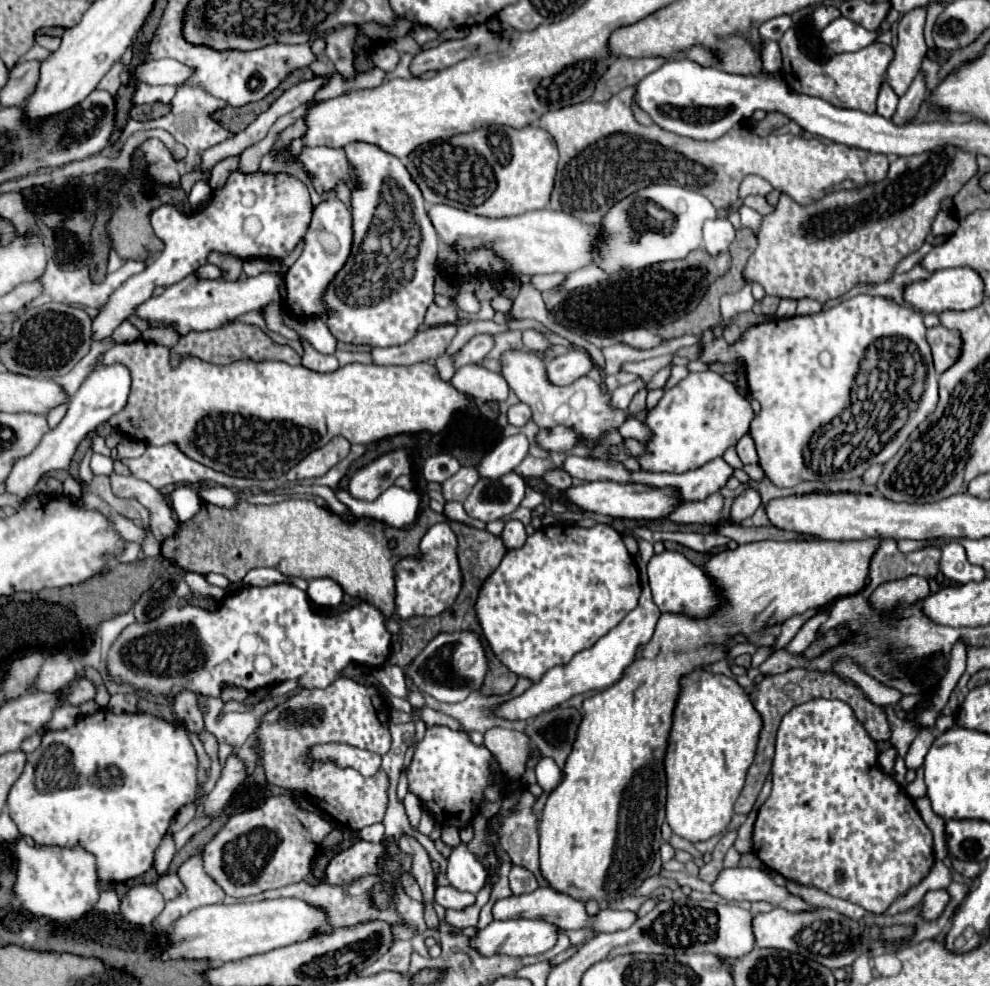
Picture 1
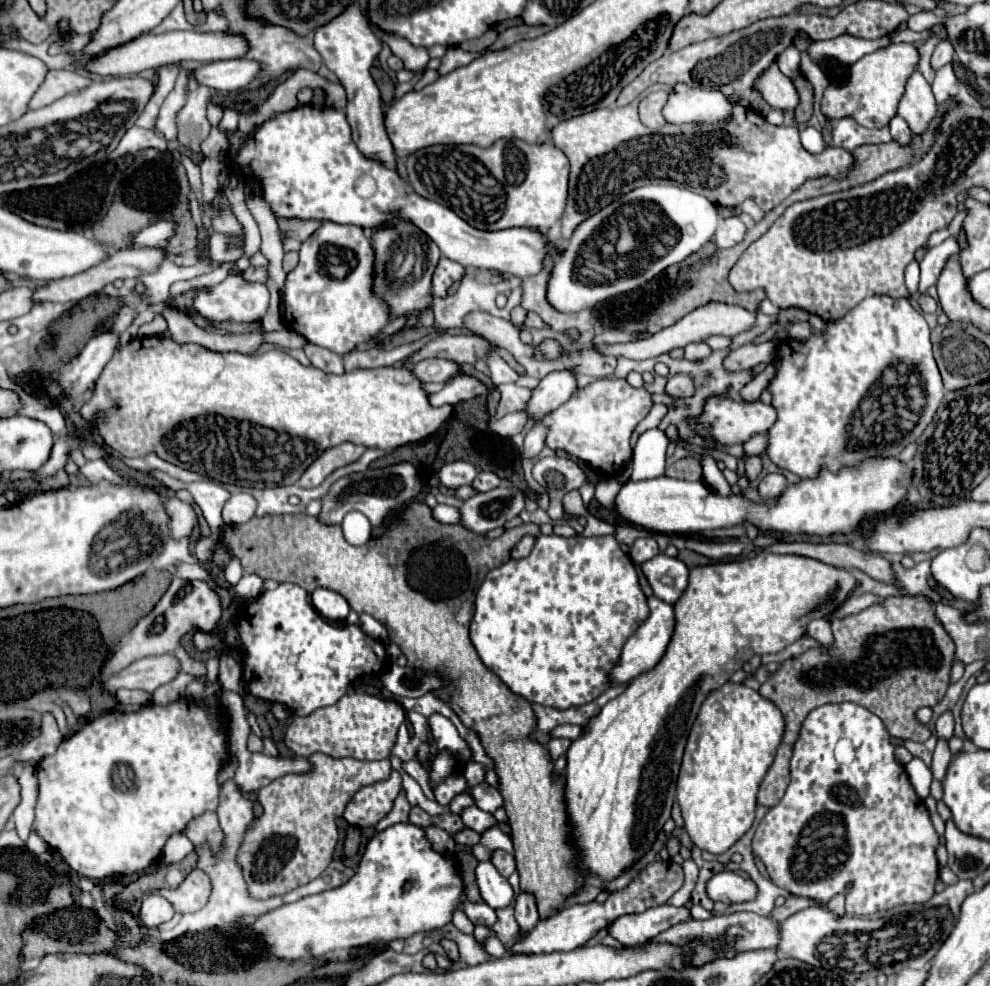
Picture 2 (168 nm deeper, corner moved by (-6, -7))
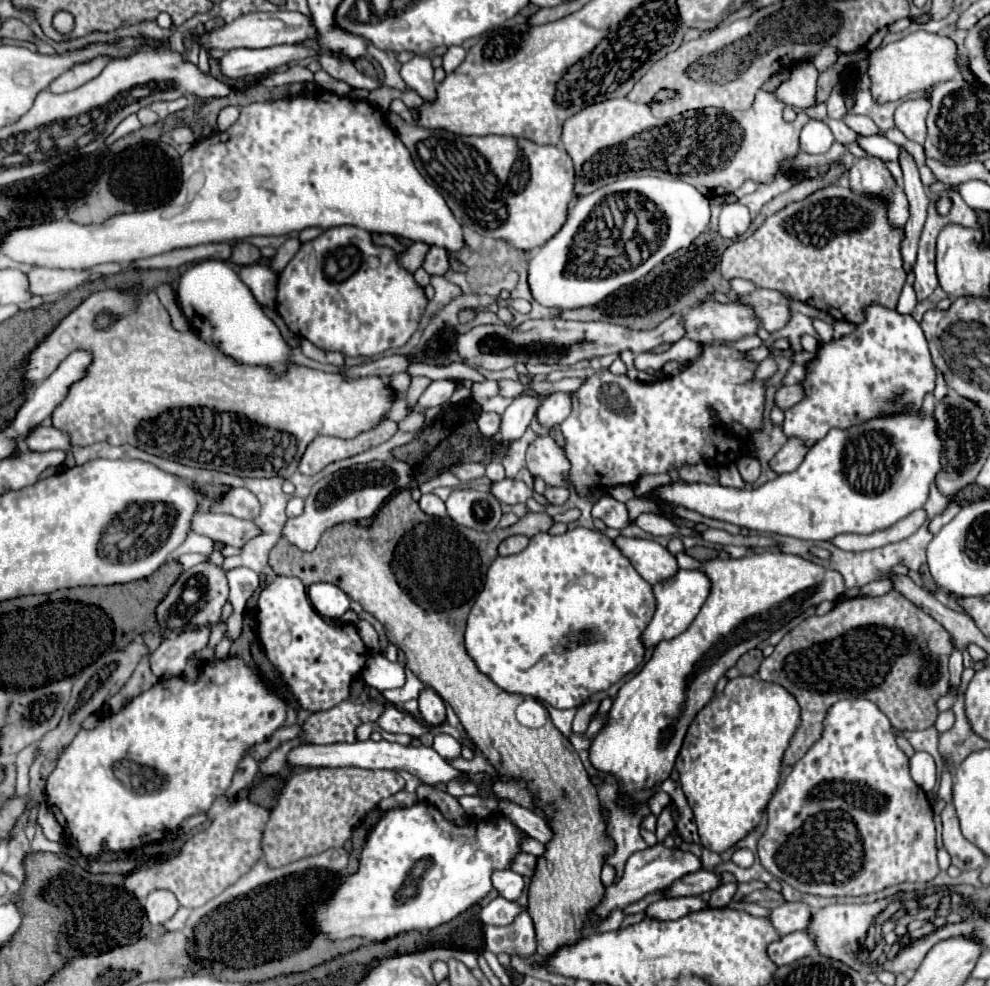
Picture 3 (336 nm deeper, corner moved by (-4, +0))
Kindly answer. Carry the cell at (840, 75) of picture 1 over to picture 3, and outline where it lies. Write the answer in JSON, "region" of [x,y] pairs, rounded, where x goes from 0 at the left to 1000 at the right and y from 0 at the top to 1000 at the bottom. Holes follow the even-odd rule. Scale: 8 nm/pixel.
{"region":[[[921,32],[905,43],[895,45],[893,49],[887,49],[879,53],[879,67],[877,75],[881,79],[881,97],[885,103],[899,103],[899,101],[909,101],[917,97],[919,93],[933,93],[943,89],[943,85],[952,85],[956,81],[962,81],[968,73],[968,49],[966,43],[960,41],[958,37],[949,34],[939,34],[939,32]]]}

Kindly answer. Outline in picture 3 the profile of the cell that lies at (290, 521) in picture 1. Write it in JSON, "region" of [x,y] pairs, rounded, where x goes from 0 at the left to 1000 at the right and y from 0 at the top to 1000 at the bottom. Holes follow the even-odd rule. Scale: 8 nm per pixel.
{"region":[[[402,497],[380,519],[374,535],[347,529],[331,535],[317,560],[303,560],[289,546],[273,560],[273,574],[279,582],[299,584],[309,594],[333,590],[364,611],[366,617],[388,635],[392,649],[410,663],[410,677],[430,696],[436,696],[448,712],[459,718],[471,744],[503,779],[505,789],[527,789],[545,809],[545,817],[556,828],[560,850],[552,856],[552,866],[541,878],[533,903],[533,927],[539,935],[543,968],[549,974],[560,970],[566,959],[582,957],[590,951],[594,927],[604,921],[612,903],[606,892],[606,882],[622,858],[612,846],[604,801],[598,797],[576,751],[568,746],[556,730],[552,730],[547,738],[533,738],[521,730],[521,718],[531,706],[503,698],[481,677],[469,657],[469,637],[473,621],[489,594],[491,578],[503,564],[503,552],[515,542],[537,546],[545,540],[554,540],[558,531],[560,527],[552,519],[533,519],[519,533],[501,535],[499,542],[479,540],[459,531],[453,523],[440,525],[428,521],[422,509],[416,507],[414,497]],[[398,568],[432,572],[432,617],[420,613],[404,594],[396,574]]]}

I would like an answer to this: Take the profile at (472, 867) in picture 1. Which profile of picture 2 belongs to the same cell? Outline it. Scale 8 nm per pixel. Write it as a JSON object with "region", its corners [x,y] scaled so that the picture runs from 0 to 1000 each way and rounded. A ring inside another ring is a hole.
{"region":[[[495,873],[483,875],[479,885],[481,885],[481,896],[483,896],[489,916],[493,916],[497,922],[507,922],[507,920],[515,918],[515,914],[519,912],[517,900],[501,883],[501,879]]]}

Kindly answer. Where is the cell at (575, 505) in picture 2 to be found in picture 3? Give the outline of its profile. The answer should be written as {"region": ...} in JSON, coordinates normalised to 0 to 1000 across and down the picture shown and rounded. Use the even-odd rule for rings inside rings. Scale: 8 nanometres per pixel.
{"region":[[[554,493],[549,497],[549,505],[556,509],[556,511],[570,511],[576,503],[576,497],[574,495],[562,495],[562,493]]]}

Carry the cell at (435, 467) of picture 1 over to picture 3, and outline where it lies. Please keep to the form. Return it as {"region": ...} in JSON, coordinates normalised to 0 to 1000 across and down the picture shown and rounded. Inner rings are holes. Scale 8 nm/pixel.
{"region":[[[475,469],[475,471],[463,471],[457,473],[455,477],[457,481],[461,481],[465,487],[473,489],[473,487],[481,487],[487,485],[491,481],[491,469]]]}

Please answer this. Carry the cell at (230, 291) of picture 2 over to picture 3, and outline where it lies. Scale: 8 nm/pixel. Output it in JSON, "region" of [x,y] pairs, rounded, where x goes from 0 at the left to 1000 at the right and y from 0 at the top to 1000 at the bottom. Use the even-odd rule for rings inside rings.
{"region":[[[253,268],[242,274],[242,282],[255,298],[259,300],[261,308],[265,310],[277,310],[279,308],[279,288],[281,288],[281,278],[273,274],[269,268]]]}

